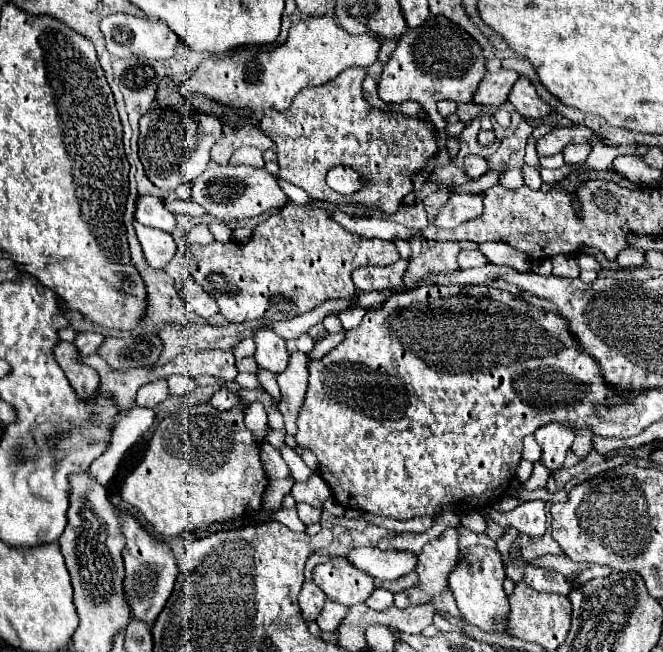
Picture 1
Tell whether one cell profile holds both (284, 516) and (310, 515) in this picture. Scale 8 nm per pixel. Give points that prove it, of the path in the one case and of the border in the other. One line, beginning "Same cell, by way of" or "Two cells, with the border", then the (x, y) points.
Two cells, with the border (296, 505), (296, 507), (298, 508), (299, 518), (306, 525)

